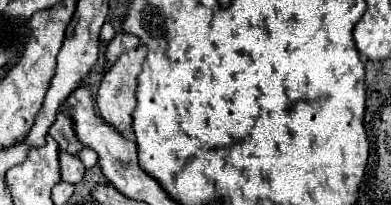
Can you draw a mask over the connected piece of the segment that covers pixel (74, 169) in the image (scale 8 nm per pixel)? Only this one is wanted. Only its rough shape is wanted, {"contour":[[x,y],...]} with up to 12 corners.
{"contour":[[58,151],[62,181],[80,183],[86,171],[80,157]]}

